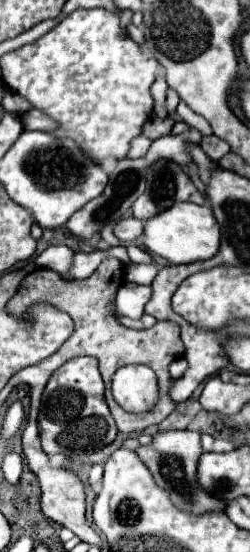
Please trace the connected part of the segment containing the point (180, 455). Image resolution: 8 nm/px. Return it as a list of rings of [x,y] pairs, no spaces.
[[[170,430],[170,432],[160,432],[154,436],[154,442],[150,446],[140,446],[138,456],[142,462],[148,466],[152,472],[156,484],[168,492],[170,500],[174,502],[176,508],[188,512],[188,514],[204,514],[204,512],[216,512],[224,510],[228,502],[222,502],[220,498],[210,498],[202,486],[198,486],[198,458],[202,456],[202,446],[200,446],[200,434],[192,430]]]

